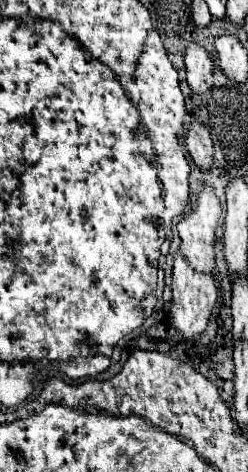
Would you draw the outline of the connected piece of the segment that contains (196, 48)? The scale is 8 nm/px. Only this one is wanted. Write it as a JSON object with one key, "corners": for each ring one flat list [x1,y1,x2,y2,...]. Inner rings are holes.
{"corners":[[199,42,189,44,189,48,185,50,185,70,187,84,195,94,205,94,213,88,213,60]]}

